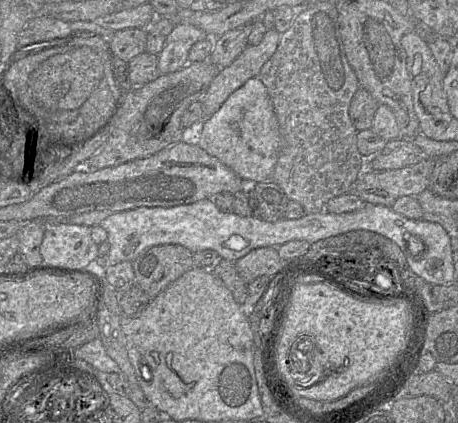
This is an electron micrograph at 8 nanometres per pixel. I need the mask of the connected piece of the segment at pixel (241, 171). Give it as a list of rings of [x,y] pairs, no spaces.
[[[258,77],[234,91],[198,132],[198,146],[231,169],[246,184],[272,180],[281,151],[279,123],[267,89]]]

